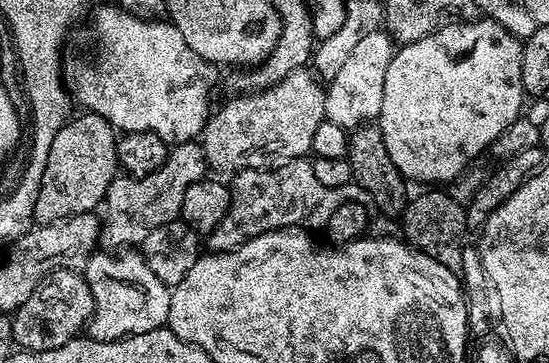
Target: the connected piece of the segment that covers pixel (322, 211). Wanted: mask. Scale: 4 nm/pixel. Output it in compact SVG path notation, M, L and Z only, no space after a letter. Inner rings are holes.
M300 158L279 165L278 168L242 168L234 173L229 187L231 205L228 212L211 232L206 233L205 244L211 252L227 252L246 240L257 238L266 232L277 232L281 228L296 230L326 229L333 210L341 202L361 202L361 206L372 207L371 195L360 184L354 182L343 188L330 188L313 174L311 160Z

